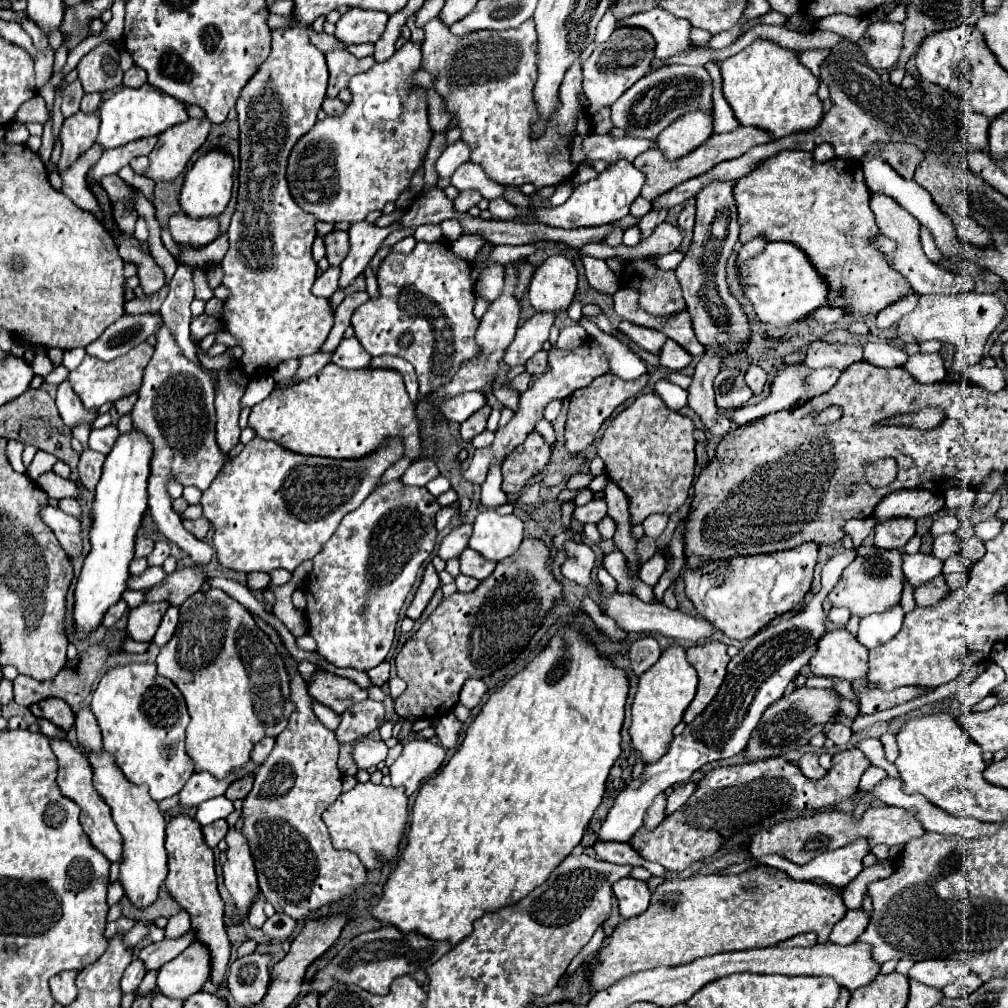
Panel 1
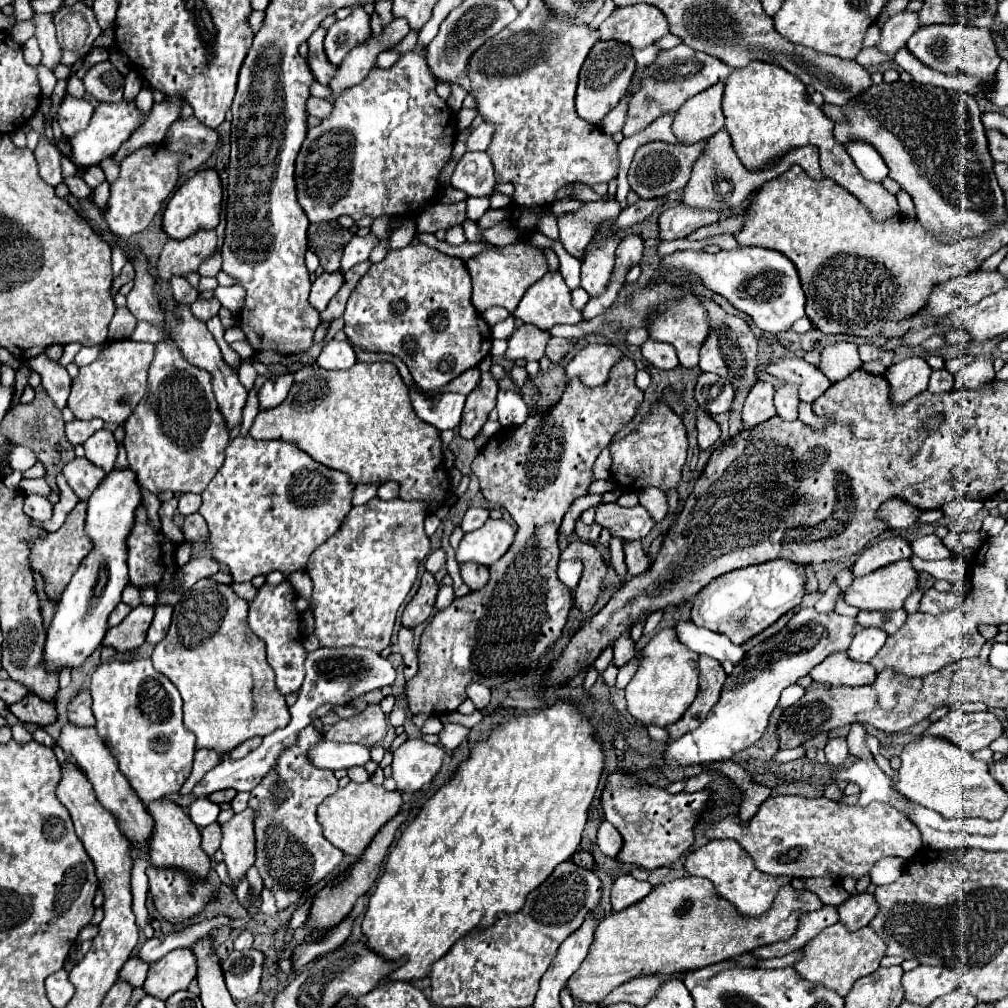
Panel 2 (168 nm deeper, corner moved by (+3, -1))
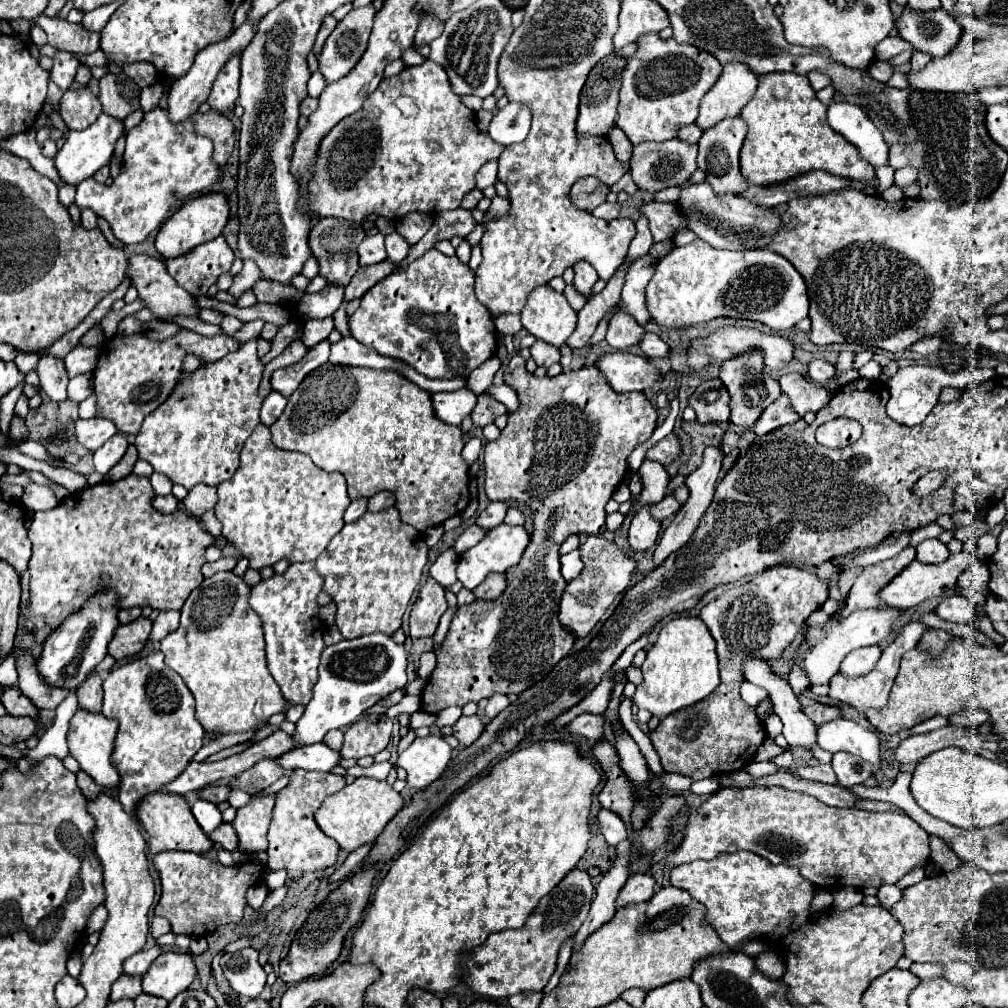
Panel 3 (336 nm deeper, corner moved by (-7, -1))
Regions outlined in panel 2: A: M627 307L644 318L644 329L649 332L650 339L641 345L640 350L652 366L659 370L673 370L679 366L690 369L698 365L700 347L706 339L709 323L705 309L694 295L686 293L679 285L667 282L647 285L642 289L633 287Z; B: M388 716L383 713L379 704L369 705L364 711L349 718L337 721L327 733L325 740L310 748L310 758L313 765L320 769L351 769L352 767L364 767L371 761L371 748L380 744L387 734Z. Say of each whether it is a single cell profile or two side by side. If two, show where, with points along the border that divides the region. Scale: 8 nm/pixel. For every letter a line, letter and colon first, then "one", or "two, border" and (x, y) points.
A: two, border (650, 338), (668, 342), (676, 351), (680, 365)
B: two, border (325, 740), (357, 742), (370, 748)

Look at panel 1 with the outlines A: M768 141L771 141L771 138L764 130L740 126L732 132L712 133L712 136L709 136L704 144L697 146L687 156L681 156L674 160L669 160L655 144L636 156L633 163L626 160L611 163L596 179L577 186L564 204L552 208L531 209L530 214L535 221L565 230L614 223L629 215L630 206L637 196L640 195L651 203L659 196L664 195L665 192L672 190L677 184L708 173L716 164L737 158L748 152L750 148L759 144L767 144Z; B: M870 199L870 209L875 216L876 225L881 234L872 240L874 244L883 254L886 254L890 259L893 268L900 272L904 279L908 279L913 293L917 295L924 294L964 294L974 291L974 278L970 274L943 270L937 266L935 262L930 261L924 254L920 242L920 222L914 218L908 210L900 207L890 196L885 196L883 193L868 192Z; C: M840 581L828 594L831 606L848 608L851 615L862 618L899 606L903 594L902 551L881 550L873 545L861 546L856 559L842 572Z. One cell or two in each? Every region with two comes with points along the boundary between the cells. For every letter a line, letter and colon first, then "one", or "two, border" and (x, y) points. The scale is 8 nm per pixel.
A: two, border (633, 163), (645, 178), (639, 194)
B: two, border (881, 234), (886, 235), (896, 243), (896, 249), (890, 259)
C: one

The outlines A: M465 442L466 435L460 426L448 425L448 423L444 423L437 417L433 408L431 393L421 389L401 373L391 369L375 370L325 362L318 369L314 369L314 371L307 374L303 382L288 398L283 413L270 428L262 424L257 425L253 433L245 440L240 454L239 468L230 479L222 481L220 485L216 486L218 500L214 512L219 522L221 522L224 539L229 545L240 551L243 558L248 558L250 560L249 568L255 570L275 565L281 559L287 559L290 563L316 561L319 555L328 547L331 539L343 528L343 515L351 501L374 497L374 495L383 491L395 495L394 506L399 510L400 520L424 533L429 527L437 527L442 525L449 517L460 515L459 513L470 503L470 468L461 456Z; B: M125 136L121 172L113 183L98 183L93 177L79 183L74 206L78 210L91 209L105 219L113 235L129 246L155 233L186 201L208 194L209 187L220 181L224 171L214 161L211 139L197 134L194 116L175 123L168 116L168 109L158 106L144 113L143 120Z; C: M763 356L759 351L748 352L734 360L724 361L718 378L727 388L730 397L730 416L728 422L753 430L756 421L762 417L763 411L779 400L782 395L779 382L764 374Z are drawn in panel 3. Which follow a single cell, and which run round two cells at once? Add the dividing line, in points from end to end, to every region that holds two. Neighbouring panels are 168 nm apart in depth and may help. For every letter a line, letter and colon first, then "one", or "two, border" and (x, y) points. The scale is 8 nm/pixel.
A: two, border (270, 428), (271, 439), (277, 446), (303, 452), (326, 472), (340, 472), (351, 500)
B: one
C: one

